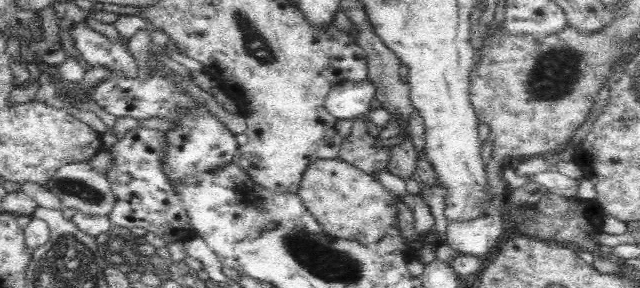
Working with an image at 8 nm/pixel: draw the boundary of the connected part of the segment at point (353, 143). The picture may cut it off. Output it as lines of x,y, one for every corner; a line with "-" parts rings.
363,114
352,121
351,134
344,139
343,149
338,159
343,159
351,165
359,167
374,175
376,171
386,169
388,165
388,148
377,143
378,137
372,137
368,132
368,121
371,116

